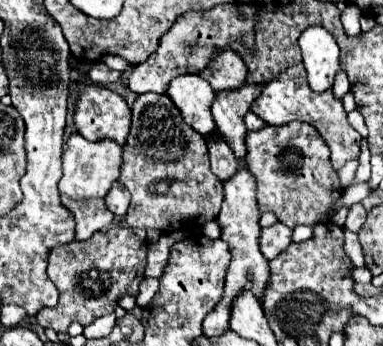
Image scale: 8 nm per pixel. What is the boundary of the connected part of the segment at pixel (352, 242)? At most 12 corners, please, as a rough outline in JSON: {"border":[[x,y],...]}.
{"border":[[345,231],[345,253],[355,267],[365,267],[357,233]]}

